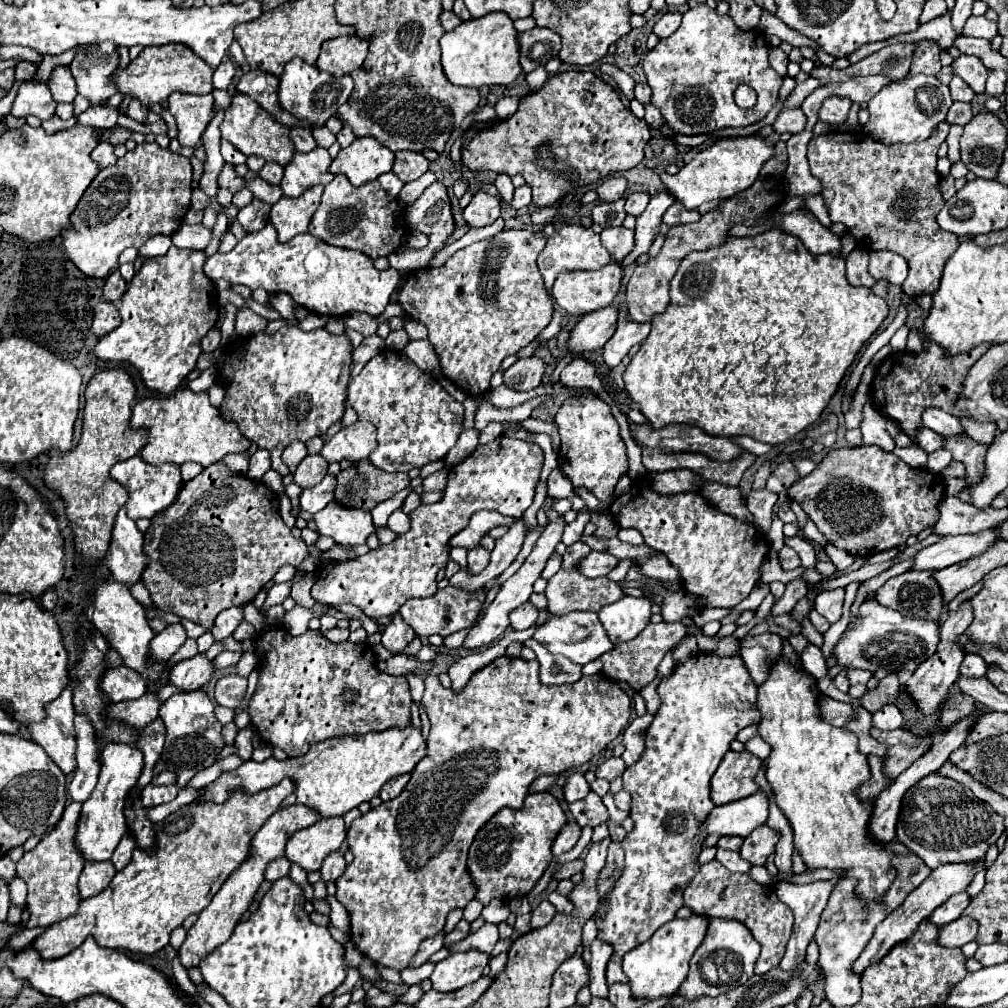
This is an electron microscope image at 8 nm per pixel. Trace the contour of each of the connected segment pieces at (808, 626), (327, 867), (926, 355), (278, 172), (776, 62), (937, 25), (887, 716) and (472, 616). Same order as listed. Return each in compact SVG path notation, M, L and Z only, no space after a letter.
M804 618L800 624L802 624L802 634L804 634L804 638L808 638L812 644L816 644L818 648L822 648L822 644L824 644L822 634L812 626L812 622L810 622L808 618Z
M340 850L336 852L330 852L326 858L324 858L324 864L320 868L320 874L322 874L322 880L328 882L328 880L336 880L340 878L342 870L346 868L346 862L344 862L344 856Z
M924 340L924 350L920 354L914 354L908 350L888 354L878 366L876 376L872 380L872 398L876 408L888 420L894 420L900 426L900 430L906 436L910 436L910 440L916 442L918 428L922 426L922 412L926 408L940 408L944 412L954 410L954 402L962 392L962 384L968 370L990 346L992 344L988 342L982 346L976 346L974 350L968 350L966 354L950 356L946 348L938 346L932 340Z
M266 162L266 164L264 164L264 168L262 168L258 174L260 174L260 178L262 178L262 180L266 180L268 184L278 186L278 184L280 184L280 180L282 180L284 168L282 168L282 166L278 166L276 162Z
M772 47L769 51L769 62L774 70L781 76L788 75L787 65L789 59L780 47Z
M942 14L926 24L922 24L914 34L900 34L898 36L900 42L916 42L916 40L924 40L924 38L934 40L940 46L940 50L952 48L958 34L954 32L954 28L950 24L950 14Z
M888 704L874 712L872 725L882 731L891 731L902 727L902 714L894 704Z
M446 586L442 590L438 590L436 594L428 596L428 598L412 598L406 604L402 604L400 614L406 620L406 624L410 624L416 632L416 636L432 636L432 634L440 634L442 638L446 638L452 632L470 628L476 624L476 618L482 610L482 604L486 600L486 590L480 588L478 592L466 592L462 588L456 586Z

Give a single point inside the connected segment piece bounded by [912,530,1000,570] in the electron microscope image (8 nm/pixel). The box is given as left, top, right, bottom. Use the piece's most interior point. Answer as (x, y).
(950, 550)

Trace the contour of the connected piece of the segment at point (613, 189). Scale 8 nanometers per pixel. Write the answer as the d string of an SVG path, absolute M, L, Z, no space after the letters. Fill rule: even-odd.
M608 178L604 184L600 184L596 190L598 190L598 196L600 200L604 202L614 202L614 200L620 200L624 196L624 190L626 190L628 182L626 178Z

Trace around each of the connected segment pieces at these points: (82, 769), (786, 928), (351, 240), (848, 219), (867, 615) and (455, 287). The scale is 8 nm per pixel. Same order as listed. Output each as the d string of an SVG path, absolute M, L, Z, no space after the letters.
M76 716L74 718L76 724L76 732L78 732L78 750L76 750L76 760L78 760L78 768L74 772L74 778L68 786L70 798L74 802L86 802L96 786L98 780L98 772L100 772L100 762L96 756L96 734L94 728L90 726L90 720Z
M712 860L700 868L696 878L684 890L684 906L688 906L694 914L702 914L708 918L742 922L752 932L756 942L760 942L762 946L762 952L758 956L756 970L754 970L756 974L766 974L780 964L788 938L792 934L794 916L790 914L790 908L786 908L778 900L778 896L774 894L774 888L760 886L748 874L728 872L720 862Z
M338 174L324 188L320 206L310 220L308 232L326 244L352 248L364 252L374 260L380 256L388 256L390 252L400 248L402 238L408 232L408 226L400 204L394 198L390 198L378 182L368 182L366 186L354 188L350 186L350 182L346 182L346 178L342 178L342 174Z
M942 122L942 126L938 126L938 130L934 130L934 134L926 142L906 144L906 146L902 144L886 146L864 132L848 134L848 132L832 130L812 138L808 144L810 172L822 182L821 196L828 206L832 222L842 222L848 228L848 232L852 232L854 238L860 242L858 246L866 250L890 250L904 256L908 262L908 278L902 284L902 292L908 298L916 298L920 294L934 294L938 290L944 264L960 244L958 236L938 230L936 224L936 214L944 206L944 198L938 190L936 152L946 140L948 132L950 132L948 122Z
M874 598L862 602L862 616L858 616L842 634L840 642L834 648L834 654L838 656L840 664L846 664L848 668L842 670L834 684L838 690L848 692L850 682L846 678L846 672L850 668L864 668L870 672L876 672L878 668L886 672L900 672L900 670L910 670L914 672L918 664L922 664L928 656L936 652L936 646L940 642L940 628L938 622L928 618L906 618L898 614L896 610L878 606Z
M502 230L488 240L458 250L442 268L424 268L408 276L398 304L428 328L442 374L460 390L486 394L502 360L530 344L552 318L552 298L542 286L536 258L546 246L542 230Z

